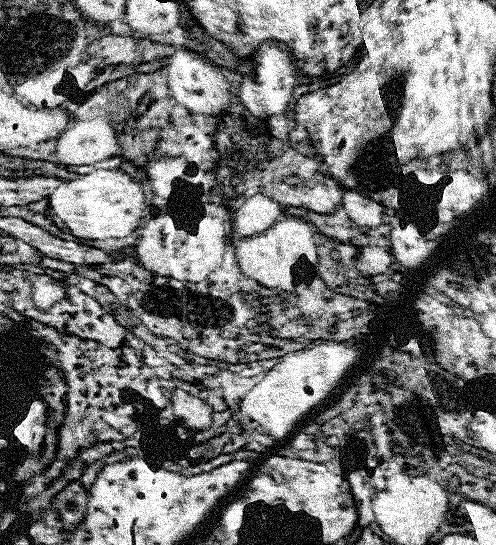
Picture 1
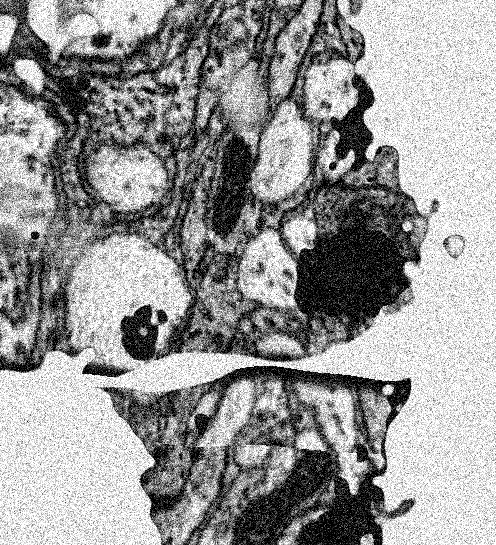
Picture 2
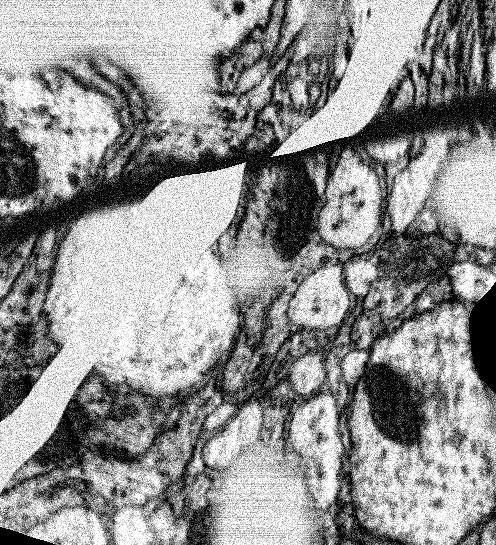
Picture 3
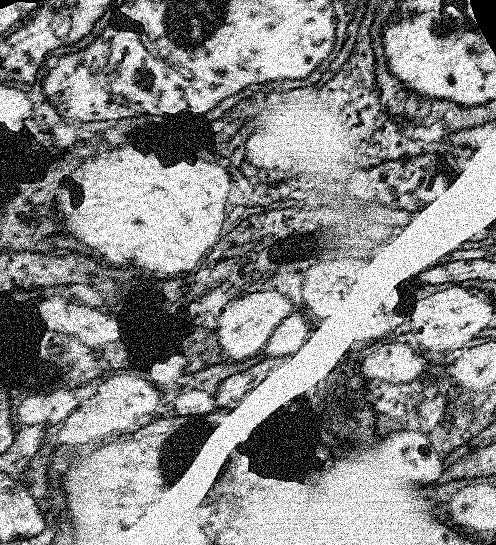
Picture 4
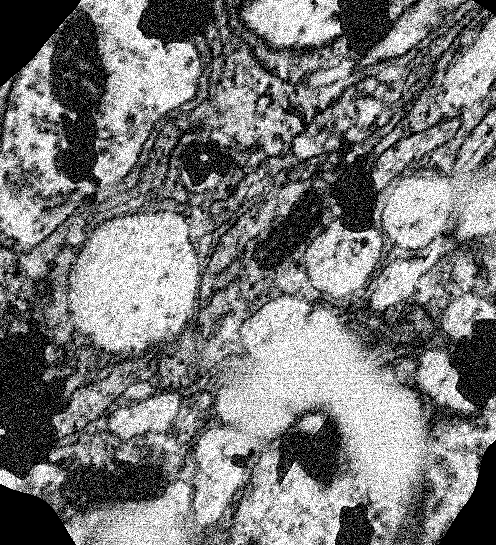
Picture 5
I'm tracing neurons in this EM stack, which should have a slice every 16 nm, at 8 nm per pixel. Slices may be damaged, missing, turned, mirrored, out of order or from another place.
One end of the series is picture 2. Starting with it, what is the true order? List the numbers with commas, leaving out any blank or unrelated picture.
2, 3, 5, 4, 1

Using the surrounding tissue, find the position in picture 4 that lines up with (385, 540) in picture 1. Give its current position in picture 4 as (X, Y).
(10, 82)

